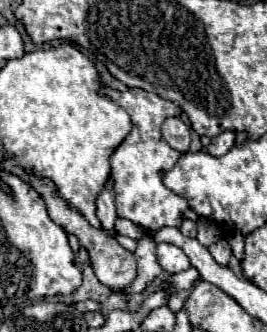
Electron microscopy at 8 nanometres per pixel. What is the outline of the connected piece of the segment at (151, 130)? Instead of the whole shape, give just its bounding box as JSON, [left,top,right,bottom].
[97,86,189,232]

